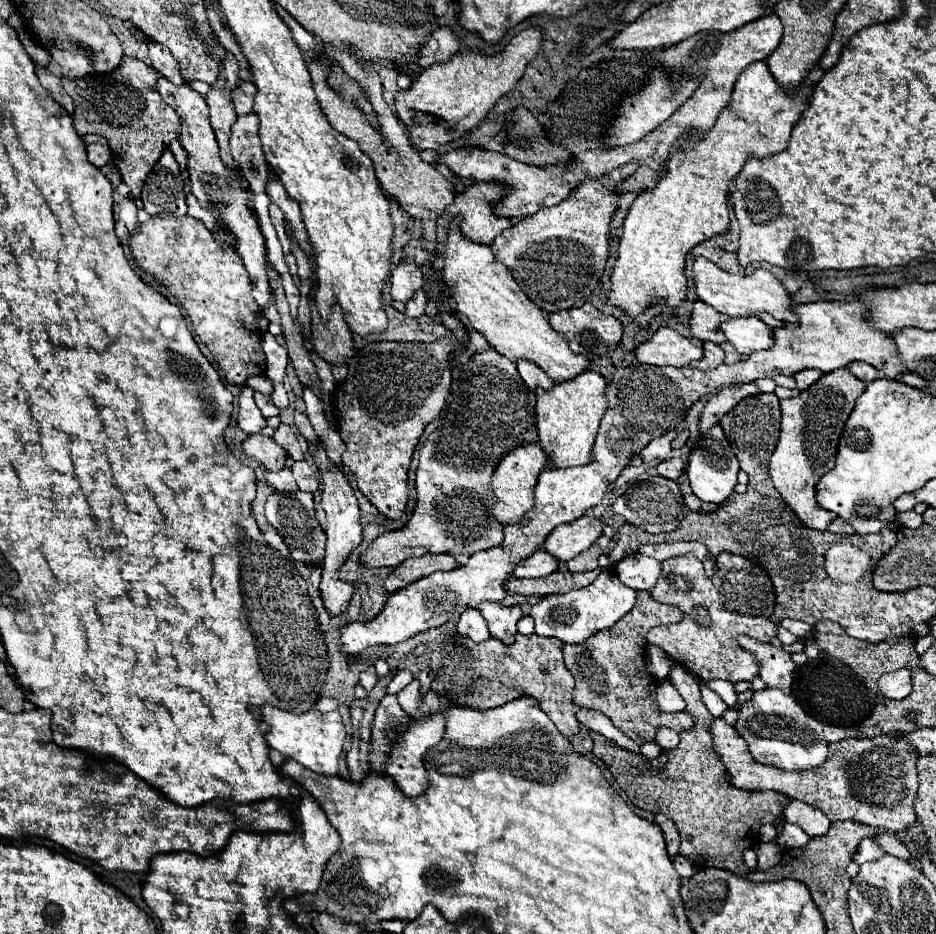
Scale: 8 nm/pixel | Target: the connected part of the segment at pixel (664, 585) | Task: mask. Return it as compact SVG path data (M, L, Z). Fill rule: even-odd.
M720 553L716 571L708 577L698 559L692 555L678 555L664 561L662 575L648 593L660 603L676 605L684 613L680 623L650 629L646 635L648 643L670 653L676 663L702 681L724 679L738 683L752 681L758 675L756 661L752 661L752 653L740 649L738 635L748 635L762 643L776 637L776 625L770 619L774 591L770 593L770 577L764 569L744 557Z

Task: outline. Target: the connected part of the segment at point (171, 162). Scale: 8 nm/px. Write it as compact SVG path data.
M170 149L162 153L160 161L148 173L142 189L142 203L144 211L152 217L162 215L166 211L178 219L186 215L186 193L182 173Z

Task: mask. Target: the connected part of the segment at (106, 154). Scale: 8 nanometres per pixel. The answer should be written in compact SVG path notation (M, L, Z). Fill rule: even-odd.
M88 145L88 161L94 163L96 167L104 167L108 161L110 161L110 149L106 145Z

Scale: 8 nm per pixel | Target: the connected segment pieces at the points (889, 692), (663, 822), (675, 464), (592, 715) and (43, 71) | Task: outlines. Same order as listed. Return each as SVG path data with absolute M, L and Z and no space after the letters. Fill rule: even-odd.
M900 669L900 671L892 671L892 673L884 673L878 679L878 689L886 699L904 699L908 697L912 683L910 683L910 673L908 669Z
M658 813L658 815L654 817L654 821L660 825L660 829L662 829L664 837L666 837L666 845L668 845L670 857L676 857L676 855L678 855L678 847L680 847L680 833L678 833L674 821L670 821L670 819L668 819L666 815L662 815L662 813Z
M668 459L668 461L658 463L658 465L656 465L656 471L658 471L658 475L676 481L676 479L680 477L680 473L684 471L684 465L686 465L684 459Z
M580 709L580 711L576 713L576 719L578 719L582 725L586 725L590 731L602 733L606 739L614 741L614 743L620 745L622 749L640 751L640 747L638 747L630 737L626 737L624 733L620 733L620 729L614 727L614 723L612 723L606 715L602 715L602 713L598 713L598 711L590 711L590 709Z
M36 65L36 75L38 75L40 83L46 87L46 91L48 91L48 93L52 93L52 97L54 97L54 99L58 99L58 101L60 101L60 105L62 105L62 107L66 107L66 109L68 109L68 113L72 115L74 105L72 105L70 95L64 91L60 77L52 75L52 73L50 73L46 67L42 67L42 65Z

